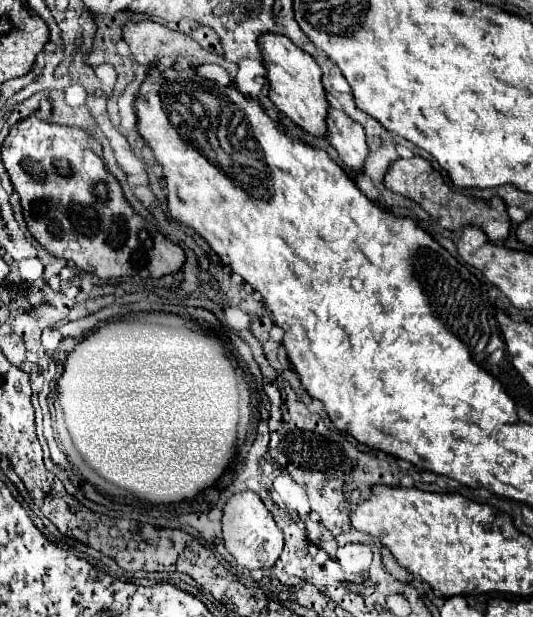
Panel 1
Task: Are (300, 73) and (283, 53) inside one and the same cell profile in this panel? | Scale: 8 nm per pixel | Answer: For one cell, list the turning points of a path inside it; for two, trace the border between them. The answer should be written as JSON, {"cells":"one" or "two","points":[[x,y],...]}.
{"cells":"one","points":[[302,72],[288,60]]}

